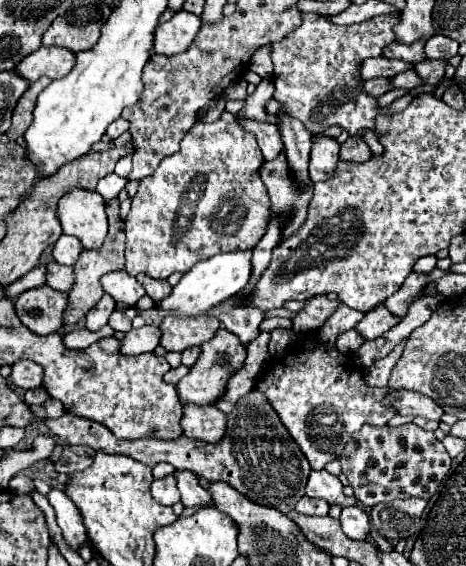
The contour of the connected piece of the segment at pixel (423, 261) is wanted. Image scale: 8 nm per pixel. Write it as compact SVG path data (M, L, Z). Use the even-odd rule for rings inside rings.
M434 255L421 257L414 264L413 271L421 273L430 273L436 267L436 263L437 257Z

